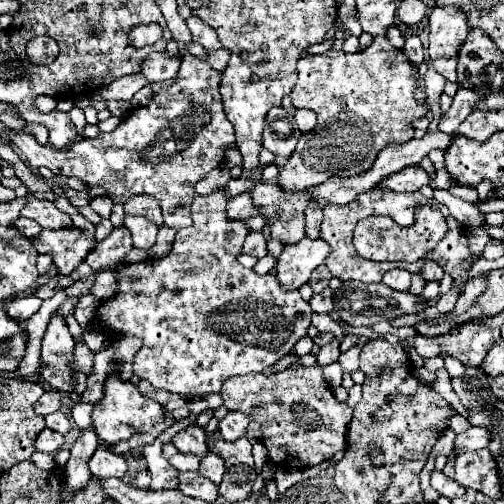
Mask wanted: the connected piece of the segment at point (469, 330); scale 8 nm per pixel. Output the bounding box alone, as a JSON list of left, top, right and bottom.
[431,320,499,370]

